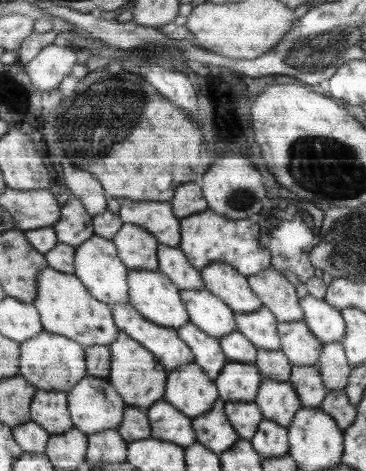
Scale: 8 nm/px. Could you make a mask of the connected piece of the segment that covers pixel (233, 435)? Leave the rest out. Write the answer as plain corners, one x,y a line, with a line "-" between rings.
221,397
215,401
211,410
192,420
198,441
213,452
226,452
240,439
239,432
227,417
226,402

